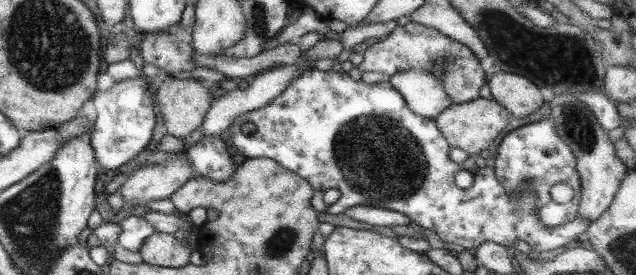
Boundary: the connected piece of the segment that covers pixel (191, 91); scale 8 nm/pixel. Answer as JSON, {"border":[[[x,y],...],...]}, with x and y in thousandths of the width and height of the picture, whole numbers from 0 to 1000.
{"border":[[[264,276],[247,324],[247,389],[263,487],[291,509],[319,455],[338,353],[335,331],[310,291]]]}

